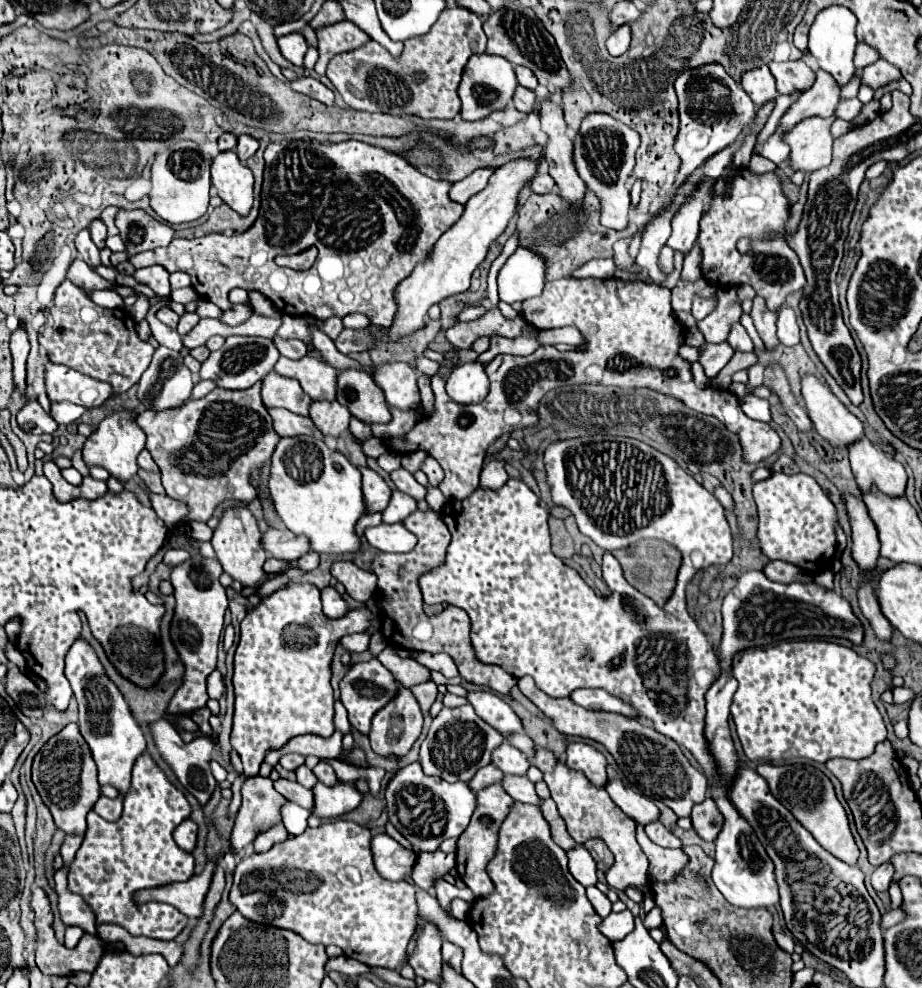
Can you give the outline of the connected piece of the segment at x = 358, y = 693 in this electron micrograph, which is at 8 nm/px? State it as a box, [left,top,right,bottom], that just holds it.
[339,660,397,734]

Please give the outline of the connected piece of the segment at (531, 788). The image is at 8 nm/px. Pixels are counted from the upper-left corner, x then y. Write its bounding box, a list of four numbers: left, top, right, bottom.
[503,776,541,806]

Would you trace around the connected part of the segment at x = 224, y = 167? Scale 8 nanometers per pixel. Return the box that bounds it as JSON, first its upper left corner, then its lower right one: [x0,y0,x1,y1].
[211,150,253,216]

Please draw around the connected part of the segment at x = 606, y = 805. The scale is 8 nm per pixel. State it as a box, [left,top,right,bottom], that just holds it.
[531,746,649,890]

